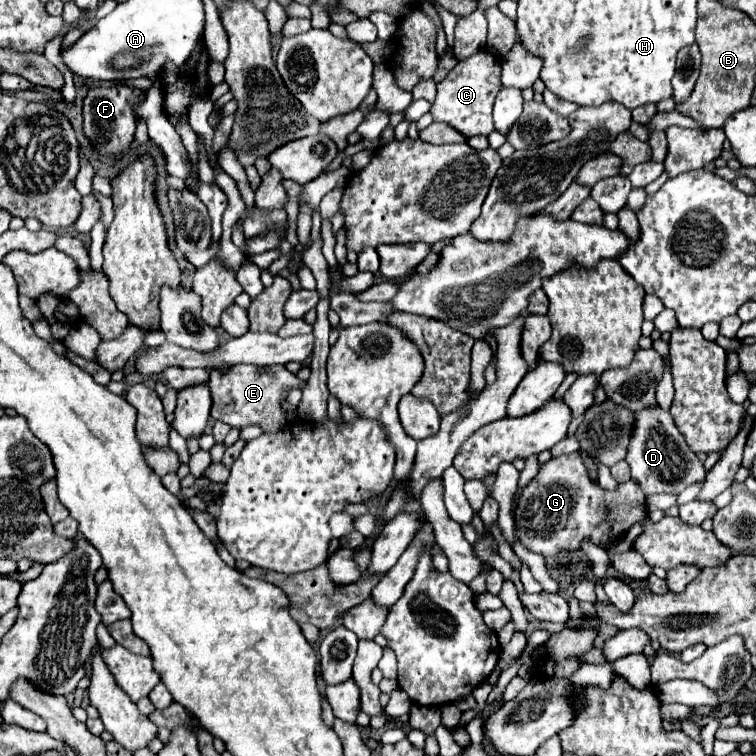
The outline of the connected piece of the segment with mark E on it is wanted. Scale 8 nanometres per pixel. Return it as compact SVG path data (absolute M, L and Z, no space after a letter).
M274 364L268 368L256 366L230 366L228 370L210 370L210 390L212 390L212 418L230 424L232 428L246 428L246 426L260 426L262 432L280 432L284 428L284 410L282 398L288 396L294 388L304 388L306 382L300 380L296 374L288 372L286 366Z

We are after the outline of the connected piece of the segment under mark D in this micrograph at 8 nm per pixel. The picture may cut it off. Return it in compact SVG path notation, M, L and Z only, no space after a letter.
M654 404L654 408L642 408L642 412L632 412L632 416L636 416L636 420L632 420L632 440L628 444L626 462L630 464L632 478L642 484L642 490L648 496L660 492L680 494L686 486L704 480L706 470L702 462L686 446L684 436L666 410Z

